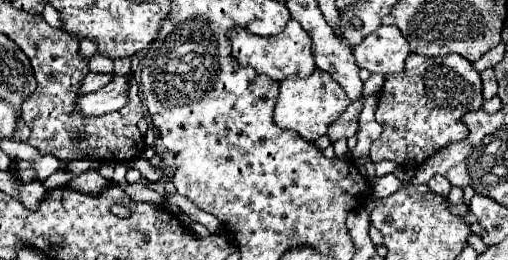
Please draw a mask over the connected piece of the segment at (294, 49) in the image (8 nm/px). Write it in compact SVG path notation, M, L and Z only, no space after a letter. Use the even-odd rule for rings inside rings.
M290 19L284 33L276 37L260 37L252 35L246 29L234 29L230 31L230 41L232 41L232 53L238 63L248 65L258 71L258 75L266 75L274 81L282 81L286 77L308 77L310 71L314 71L314 59L312 59L312 39L302 27Z

